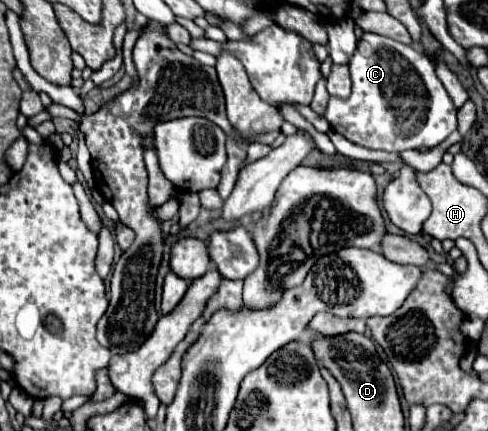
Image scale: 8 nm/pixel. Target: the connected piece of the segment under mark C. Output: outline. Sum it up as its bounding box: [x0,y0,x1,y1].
[325,33,457,151]

